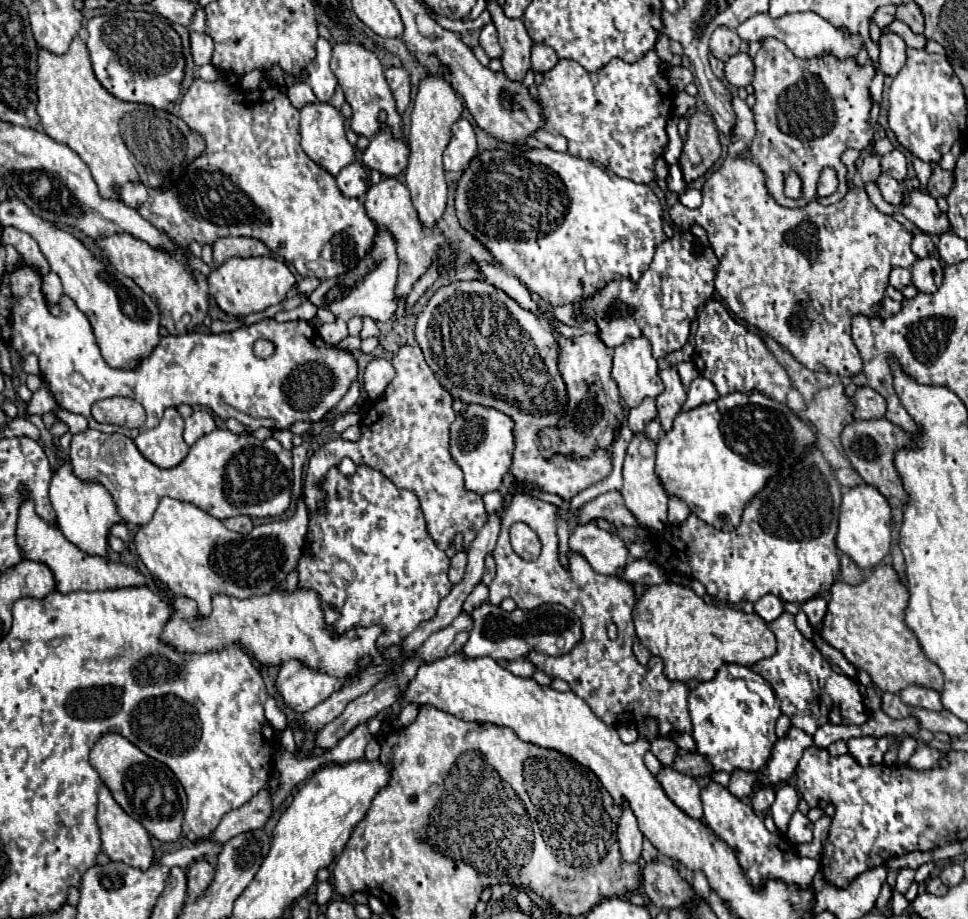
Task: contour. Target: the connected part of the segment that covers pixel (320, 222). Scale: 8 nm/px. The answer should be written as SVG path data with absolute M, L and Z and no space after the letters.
M198 77L178 101L178 117L204 137L204 155L200 155L188 167L186 177L168 191L126 183L118 187L118 197L138 209L144 219L170 235L180 247L186 249L190 241L212 245L220 237L252 237L264 241L272 253L290 261L302 277L316 277L320 281L352 271L364 253L372 249L376 223L366 215L360 199L344 197L334 177L304 153L300 147L300 111L290 105L284 89L268 87L244 95L244 91L238 91L228 79L206 83Z

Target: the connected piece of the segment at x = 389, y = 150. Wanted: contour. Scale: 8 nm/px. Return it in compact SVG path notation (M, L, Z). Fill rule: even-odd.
M388 127L370 139L370 145L362 155L364 165L386 177L396 177L408 165L408 157L408 143L404 139L396 139Z

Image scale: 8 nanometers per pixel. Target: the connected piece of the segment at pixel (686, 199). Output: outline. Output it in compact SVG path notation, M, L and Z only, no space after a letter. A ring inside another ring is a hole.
M688 189L688 191L684 191L684 193L680 195L680 203L684 203L684 205L690 207L690 209L696 209L696 207L700 207L700 203L702 203L702 195L700 195L700 191Z

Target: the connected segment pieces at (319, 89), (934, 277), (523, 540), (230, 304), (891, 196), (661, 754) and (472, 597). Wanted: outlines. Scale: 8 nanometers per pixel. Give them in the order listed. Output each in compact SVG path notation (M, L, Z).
M318 39L316 45L316 59L307 65L306 77L303 78L304 83L308 83L314 91L314 95L318 97L318 101L330 101L330 97L334 95L336 89L336 77L330 71L330 55L332 55L332 47L326 39Z
M916 259L912 265L912 283L922 293L934 293L942 285L942 265L938 259Z
M524 523L512 525L510 543L512 543L512 549L526 561L537 559L541 552L542 545L538 536Z
M232 257L210 273L208 283L210 295L216 299L222 311L236 317L244 317L250 313L258 313L270 305L282 303L296 279L286 267L286 263L276 257Z
M880 173L880 177L876 179L876 185L884 197L884 201L892 203L892 205L902 205L902 193L904 189L916 189L920 183L918 179L908 179L904 183L898 183L894 177L888 177L888 173Z
M658 737L656 741L650 743L650 753L654 753L660 763L672 763L674 757L676 757L676 749L678 747L670 737Z
M482 582L479 583L464 601L462 611L469 611L469 613L471 613L477 606L486 602L488 600L488 596L488 587Z

